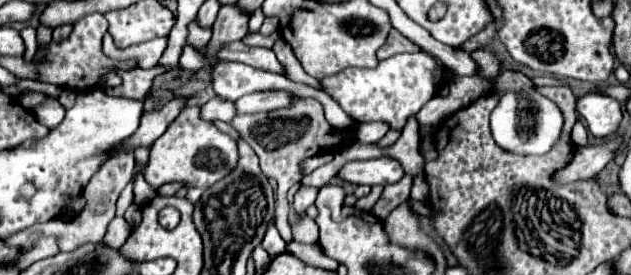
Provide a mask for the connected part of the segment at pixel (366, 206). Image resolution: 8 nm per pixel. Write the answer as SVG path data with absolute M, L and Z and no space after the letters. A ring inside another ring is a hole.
M372 186L372 192L370 192L366 198L358 200L358 202L356 202L356 208L370 212L370 210L372 210L372 206L376 204L376 200L380 198L380 194L382 194L382 186Z

